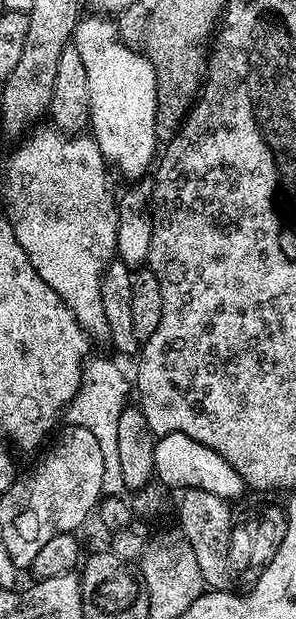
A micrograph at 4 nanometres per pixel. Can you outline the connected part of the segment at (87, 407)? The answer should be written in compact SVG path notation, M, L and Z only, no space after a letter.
M94 357L88 361L88 364L82 369L82 386L77 390L77 394L66 407L65 418L70 421L70 425L81 426L87 428L89 432L94 433L95 438L99 443L99 448L102 449L103 455L103 488L104 495L122 495L126 489L123 484L123 468L120 467L119 455L119 419L122 412L128 405L129 390L131 394L131 384L127 382L126 376L117 369L116 364L105 358Z

